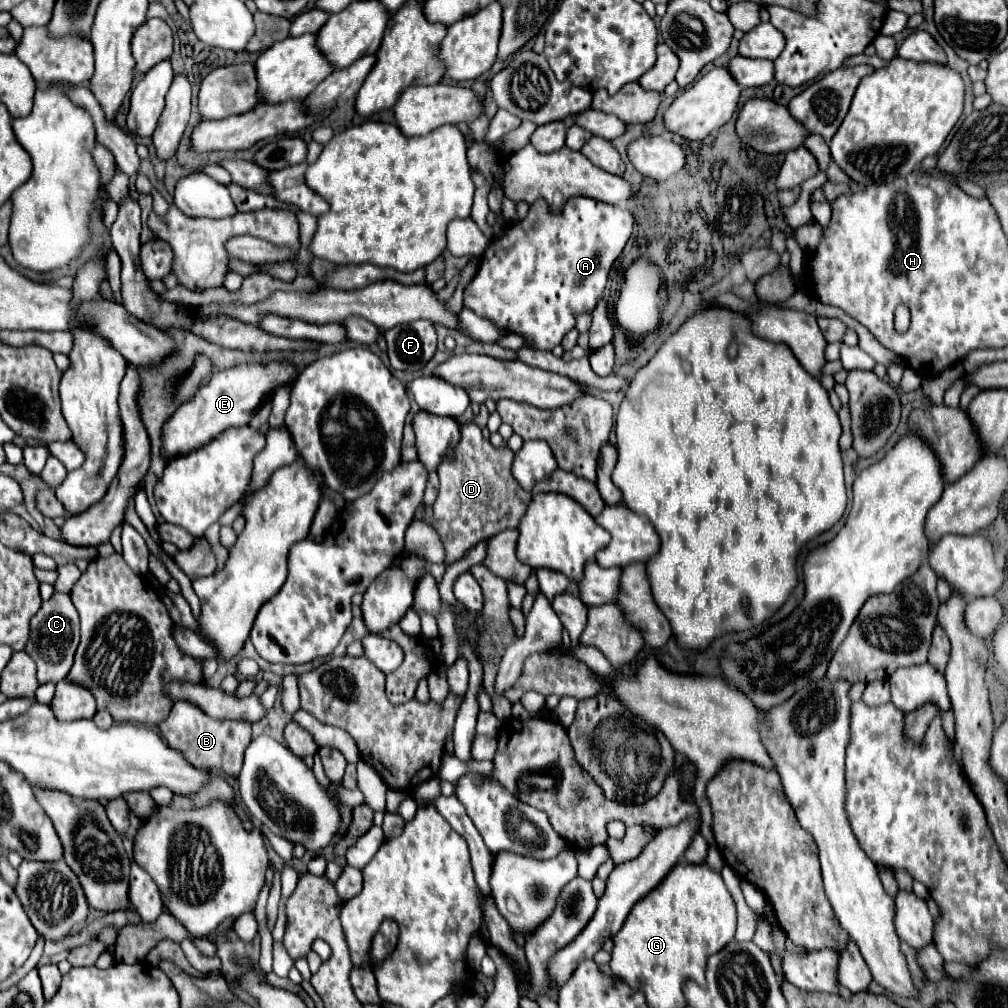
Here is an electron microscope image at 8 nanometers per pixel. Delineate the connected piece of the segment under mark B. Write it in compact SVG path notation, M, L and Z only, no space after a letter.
M176 702L170 716L158 726L168 746L180 750L186 760L198 768L218 768L228 776L238 776L244 760L244 750L252 742L252 724L240 720L214 720L206 716L198 706L188 702Z

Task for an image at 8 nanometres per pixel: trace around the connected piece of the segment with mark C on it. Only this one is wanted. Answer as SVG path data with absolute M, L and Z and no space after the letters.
M56 592L50 600L42 602L40 610L32 618L30 638L28 638L28 644L24 646L24 652L28 652L28 656L32 656L34 662L36 662L40 684L44 684L48 680L58 682L58 680L66 678L66 674L72 666L72 658L74 658L76 648L78 648L78 642L80 642L78 612L76 612L76 608L74 608L68 594Z

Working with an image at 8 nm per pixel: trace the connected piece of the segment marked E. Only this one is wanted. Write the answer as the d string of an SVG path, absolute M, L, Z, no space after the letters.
M242 364L236 368L228 368L216 372L208 384L204 384L192 400L182 404L164 424L162 424L162 458L170 460L172 456L188 454L196 448L214 440L216 434L224 432L224 428L238 428L250 422L252 414L260 406L262 398L272 394L278 386L290 384L296 378L296 370L290 364Z

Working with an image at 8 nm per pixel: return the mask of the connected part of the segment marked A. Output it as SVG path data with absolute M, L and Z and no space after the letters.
M574 196L558 214L548 212L544 200L536 200L524 220L506 222L504 234L488 242L474 280L464 290L464 308L488 316L500 328L524 336L534 350L552 350L574 328L576 316L590 314L604 292L608 272L632 236L634 218L620 206L604 204L586 196Z

